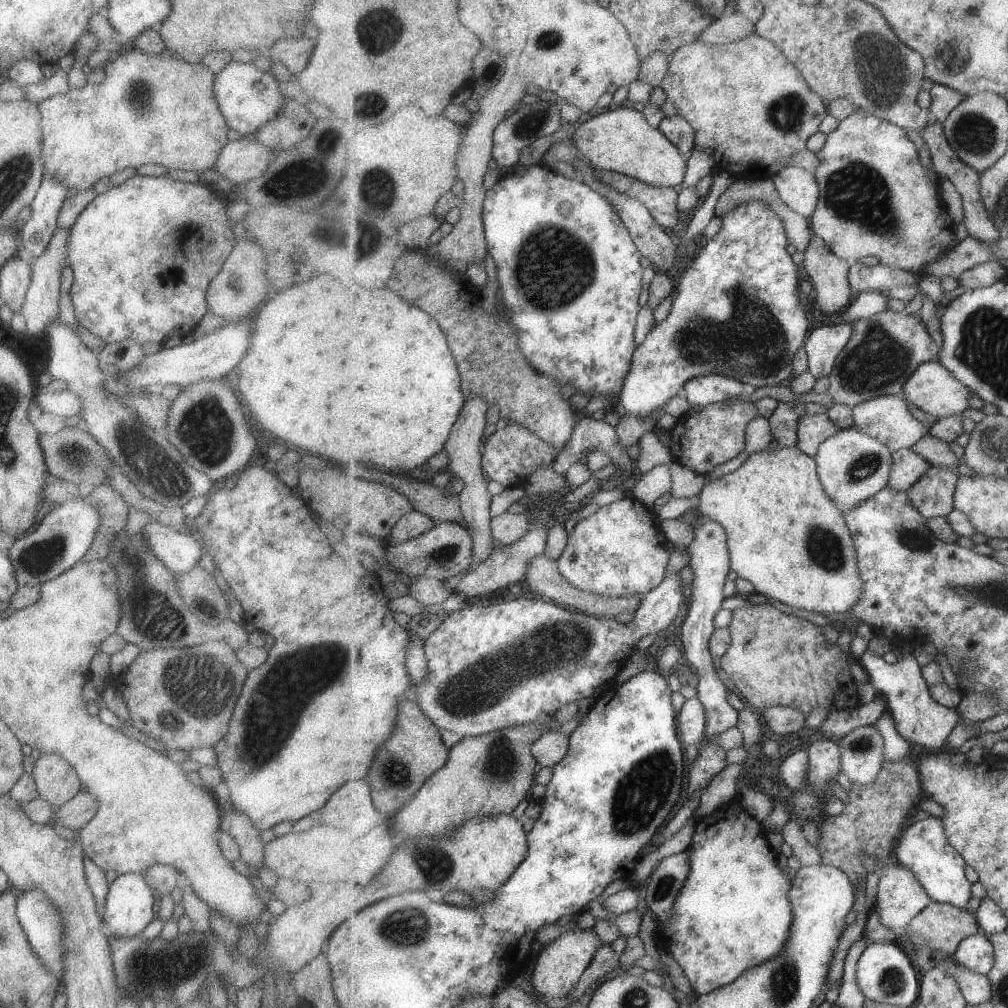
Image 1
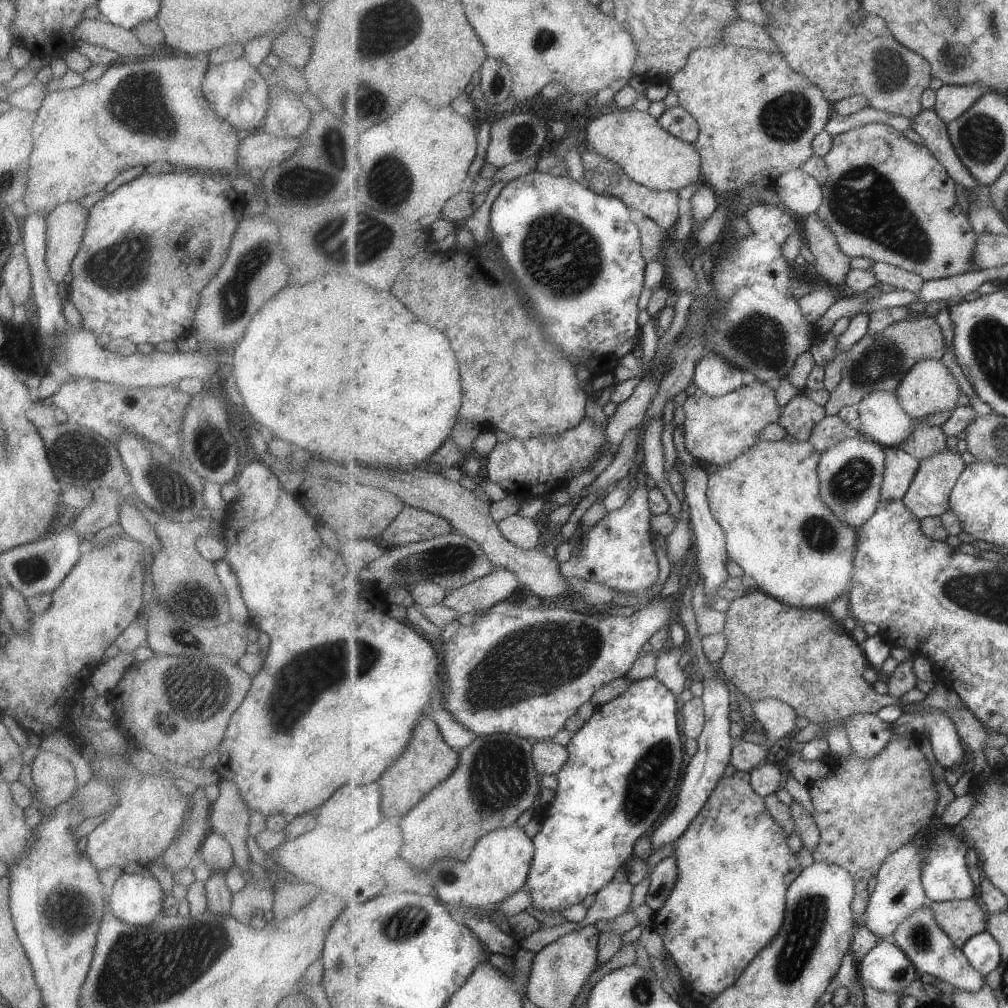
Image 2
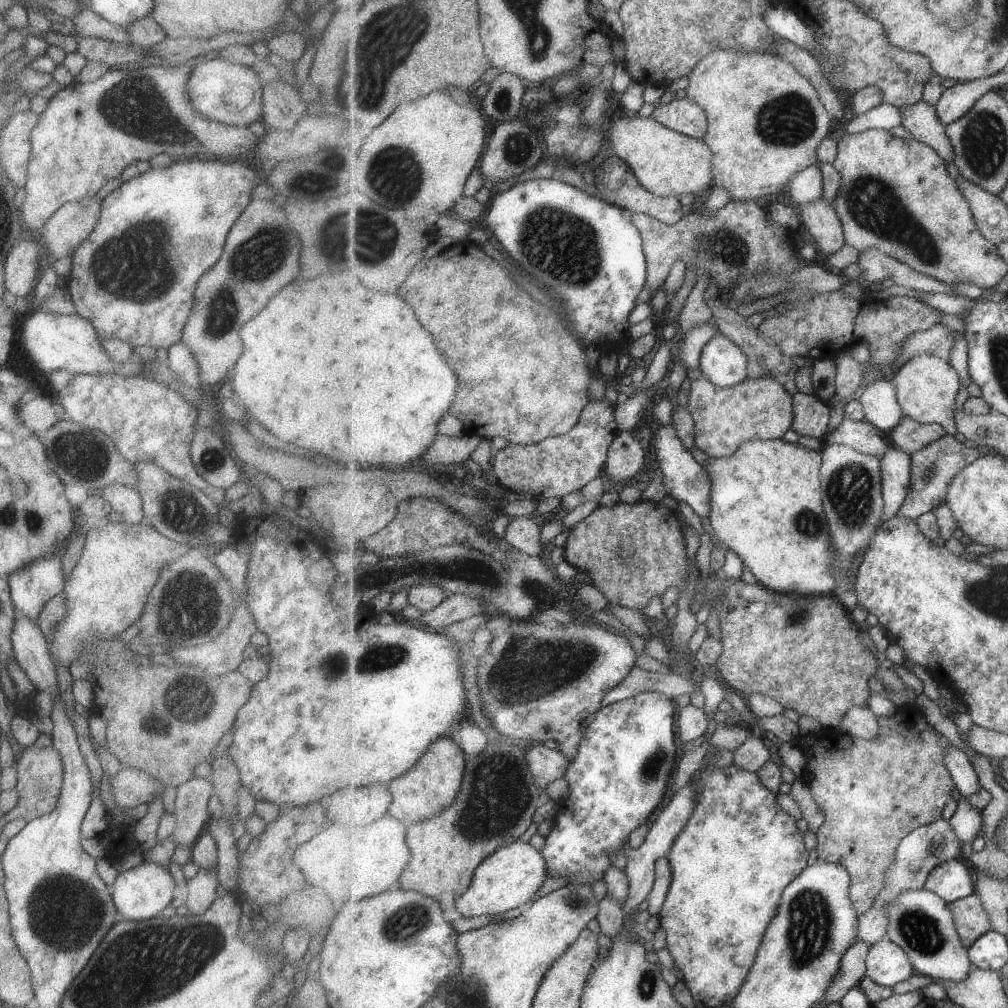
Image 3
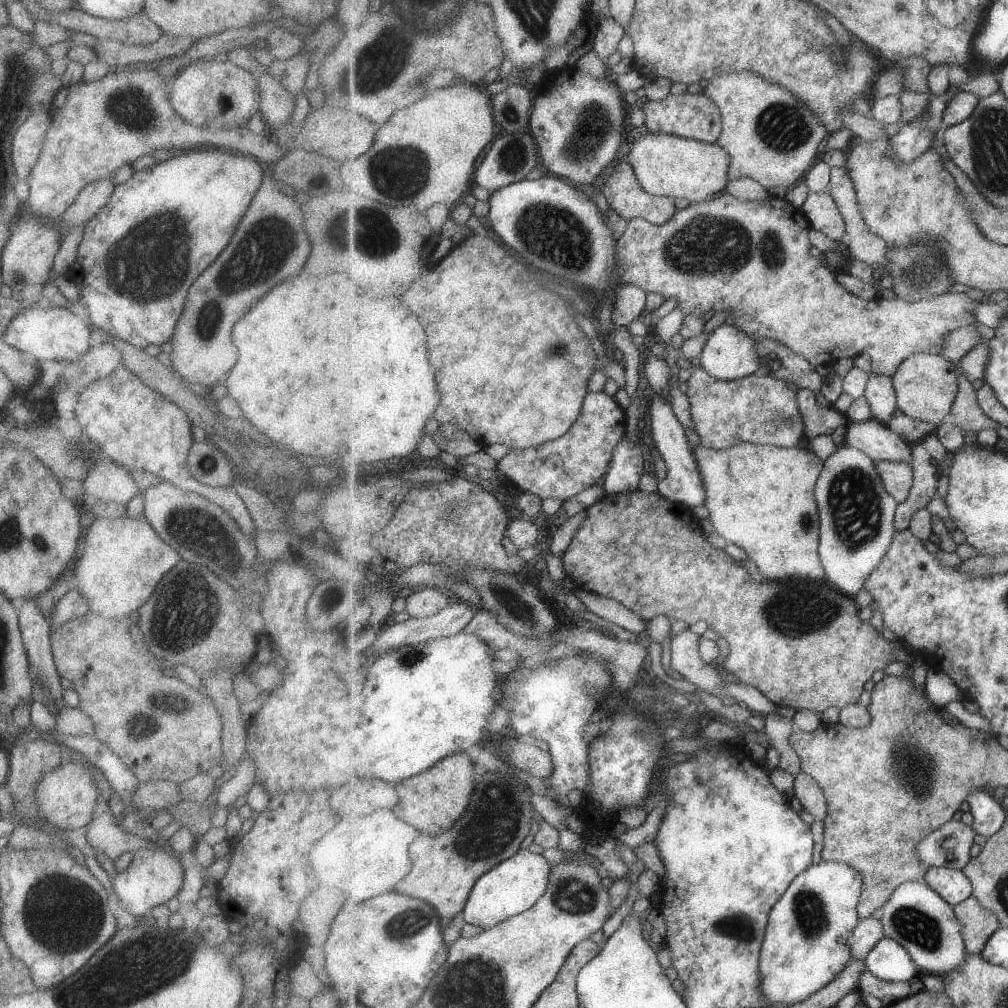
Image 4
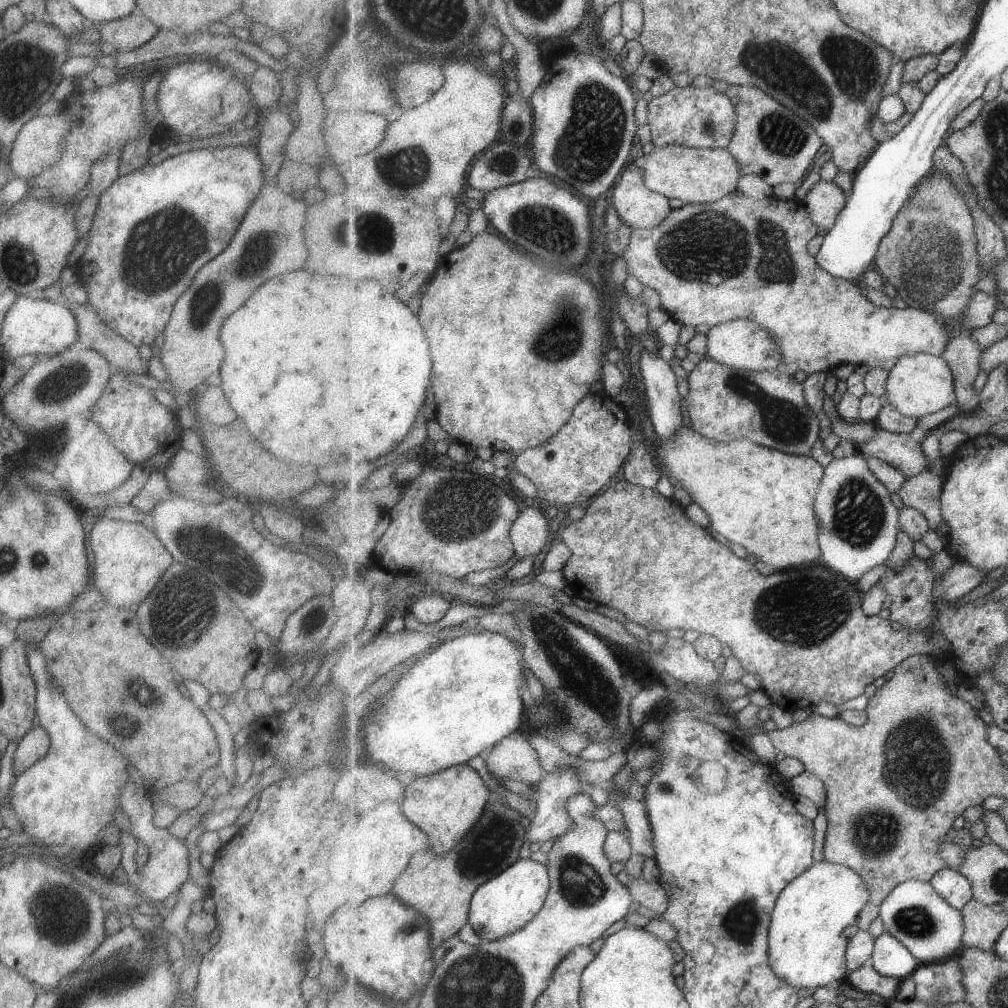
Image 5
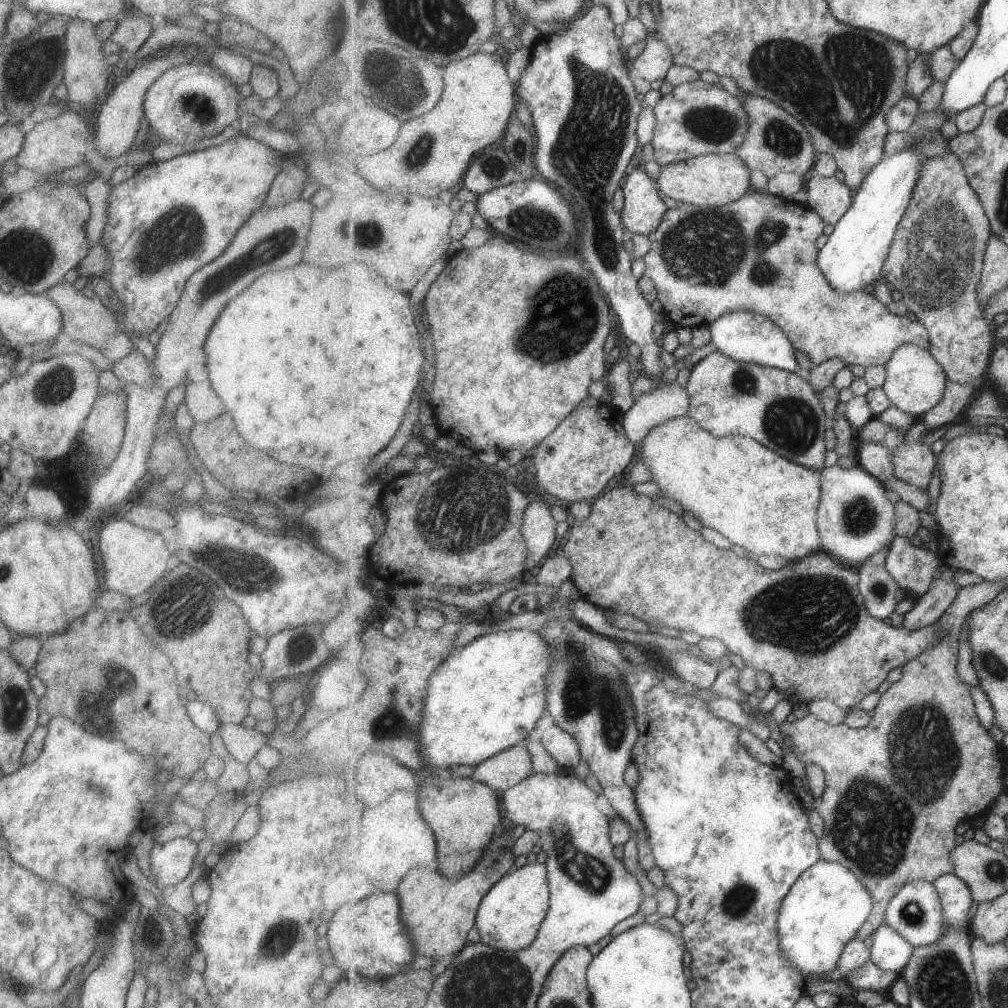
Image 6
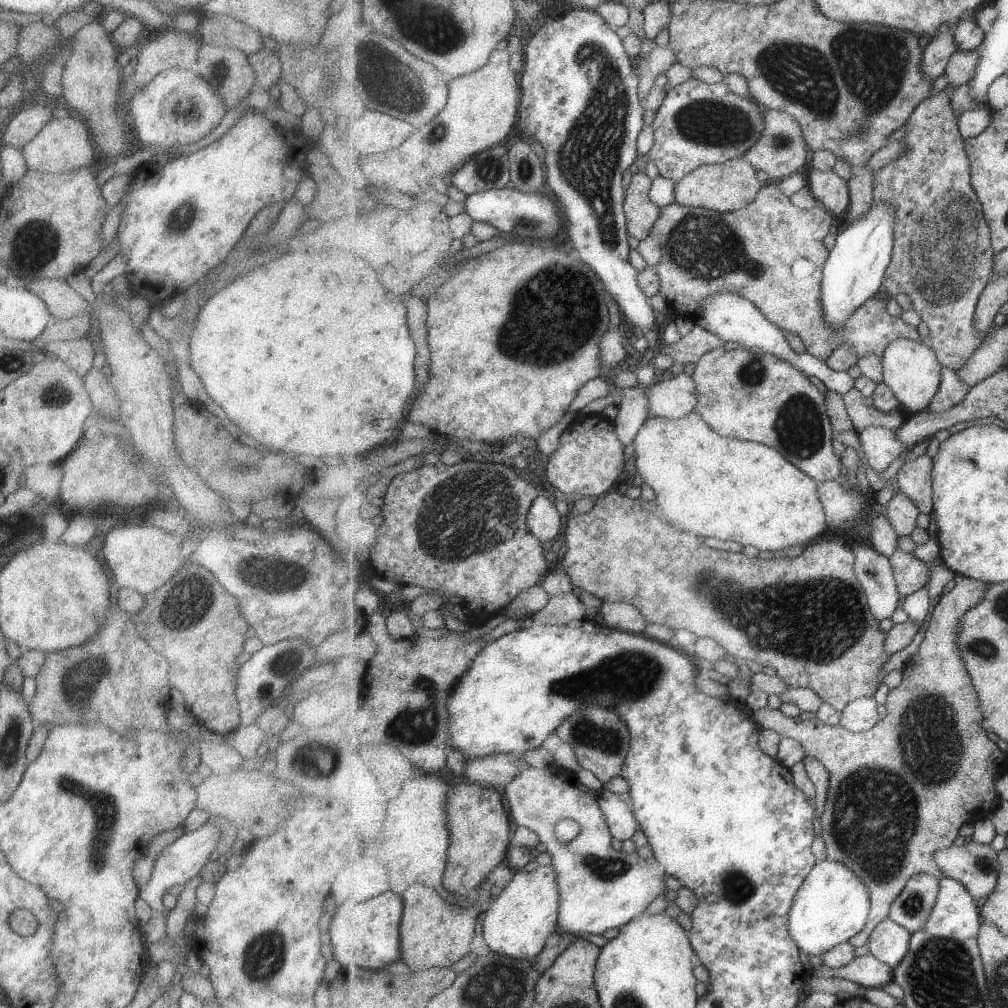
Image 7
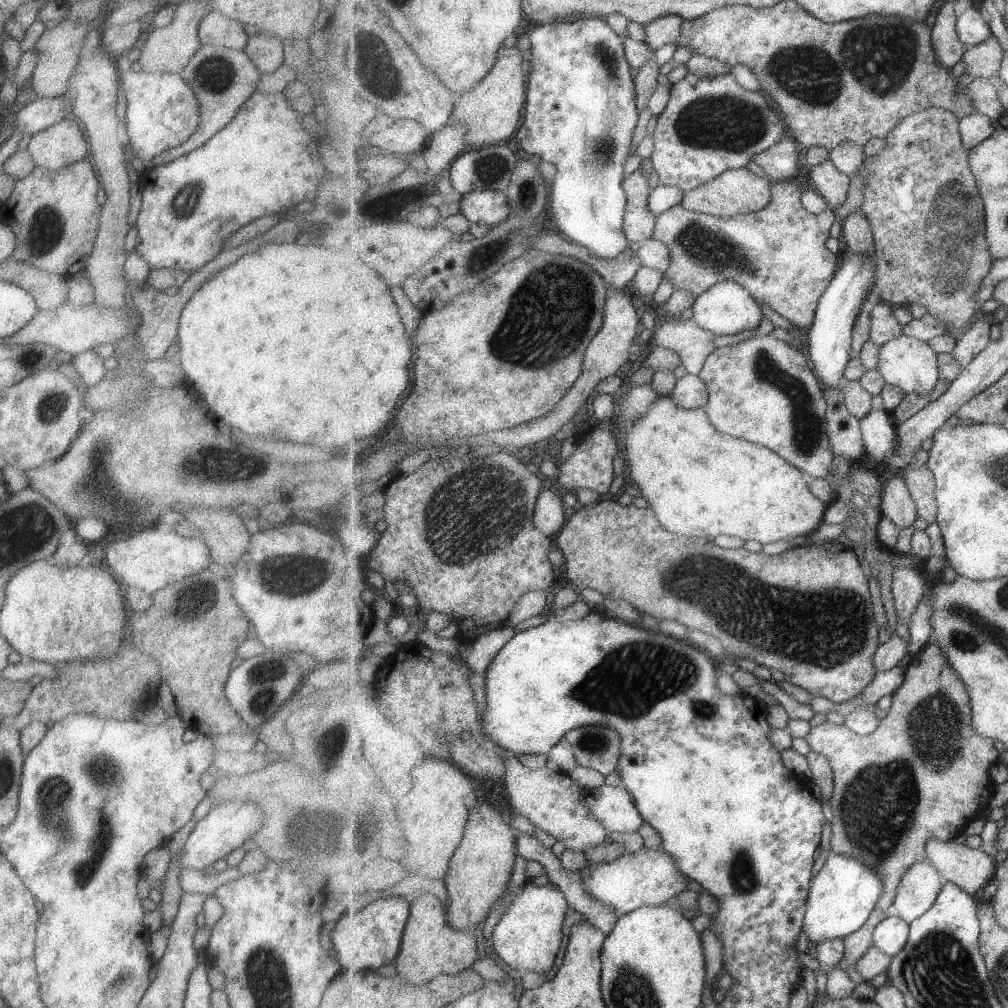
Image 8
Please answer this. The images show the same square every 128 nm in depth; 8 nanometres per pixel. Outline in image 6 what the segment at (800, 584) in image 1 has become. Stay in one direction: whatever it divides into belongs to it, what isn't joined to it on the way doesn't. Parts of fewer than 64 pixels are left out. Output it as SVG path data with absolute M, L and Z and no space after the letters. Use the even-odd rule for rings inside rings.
M690 415L669 420L654 427L644 440L644 461L654 472L654 481L676 498L696 516L704 527L725 535L732 544L739 544L754 556L774 554L786 560L804 560L823 550L823 537L819 526L820 503L823 499L824 475L820 470L796 464L782 458L778 452L748 436L716 438Z

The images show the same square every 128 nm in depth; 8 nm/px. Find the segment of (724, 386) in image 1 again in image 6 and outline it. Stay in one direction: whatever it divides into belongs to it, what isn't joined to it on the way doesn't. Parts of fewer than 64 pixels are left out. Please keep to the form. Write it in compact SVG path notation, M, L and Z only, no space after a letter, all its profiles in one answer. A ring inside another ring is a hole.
M750 310L726 312L718 320L714 320L710 324L710 328L713 332L713 342L718 351L726 352L734 360L786 369L805 375L800 369L800 362L796 356L796 346L792 344L791 337L783 328L780 328L779 324L764 314Z

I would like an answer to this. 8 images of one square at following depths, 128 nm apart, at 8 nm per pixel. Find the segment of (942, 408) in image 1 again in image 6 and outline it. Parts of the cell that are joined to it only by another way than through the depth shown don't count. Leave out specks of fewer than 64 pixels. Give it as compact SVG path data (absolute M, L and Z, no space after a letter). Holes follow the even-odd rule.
M904 344L895 352L888 364L889 376L887 377L886 392L894 405L919 419L923 419L935 406L938 406L948 388L949 376L943 364L936 358L933 351L914 344Z

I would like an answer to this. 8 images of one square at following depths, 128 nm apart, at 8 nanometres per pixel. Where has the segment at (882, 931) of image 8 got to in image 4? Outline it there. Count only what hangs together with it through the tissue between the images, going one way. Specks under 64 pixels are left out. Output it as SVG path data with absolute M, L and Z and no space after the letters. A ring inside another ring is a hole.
M888 936L868 956L867 965L876 976L890 982L908 982L921 977L923 971L908 948Z

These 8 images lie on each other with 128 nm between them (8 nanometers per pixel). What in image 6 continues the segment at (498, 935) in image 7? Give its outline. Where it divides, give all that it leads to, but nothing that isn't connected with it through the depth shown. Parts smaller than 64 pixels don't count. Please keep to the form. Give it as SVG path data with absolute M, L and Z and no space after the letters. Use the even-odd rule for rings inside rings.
M530 863L514 869L490 891L480 906L477 928L482 942L511 951L532 948L551 911L551 880L547 863Z

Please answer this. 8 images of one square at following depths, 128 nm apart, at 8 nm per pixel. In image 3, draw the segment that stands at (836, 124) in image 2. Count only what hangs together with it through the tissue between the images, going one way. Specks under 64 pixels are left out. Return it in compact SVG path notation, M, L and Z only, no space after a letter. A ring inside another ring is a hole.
M884 101L870 112L851 115L850 120L846 120L846 124L843 125L846 133L851 135L863 133L870 129L892 130L896 126L904 125L904 115L898 106Z

